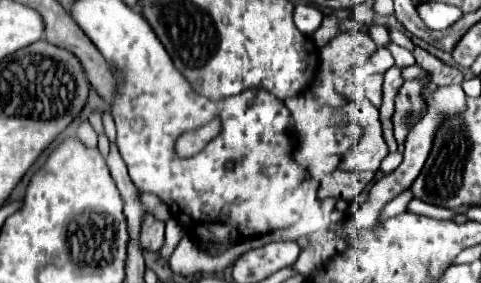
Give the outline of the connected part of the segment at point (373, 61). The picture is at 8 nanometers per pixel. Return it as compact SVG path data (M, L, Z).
M378 48L378 50L368 58L366 64L368 64L368 70L370 70L372 74L382 74L382 72L386 72L388 68L394 66L394 60L392 60L392 54L386 52L386 48Z

